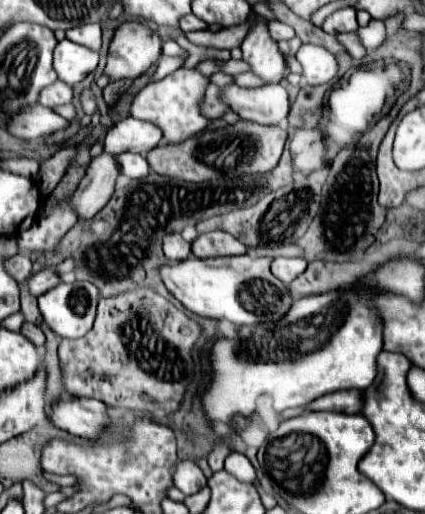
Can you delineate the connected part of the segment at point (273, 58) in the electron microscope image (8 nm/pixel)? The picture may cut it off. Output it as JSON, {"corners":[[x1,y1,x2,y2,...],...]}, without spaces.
{"corners":[[254,20,244,42,242,56,252,66,252,72,258,74,264,82,280,82,282,72,286,68,284,56,278,48,278,42,272,40,268,32,268,24,264,20]]}

